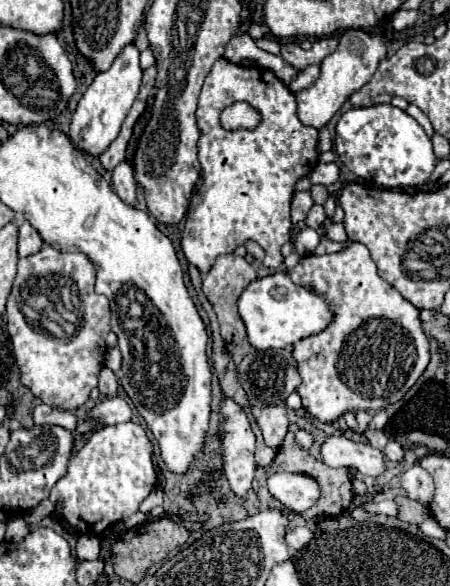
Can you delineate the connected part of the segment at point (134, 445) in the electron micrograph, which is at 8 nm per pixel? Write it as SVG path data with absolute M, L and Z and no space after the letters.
M120 423L92 433L86 445L70 459L68 473L54 485L50 501L60 507L60 515L80 533L92 535L106 515L108 525L132 517L140 503L156 487L152 465L152 443L138 423Z

